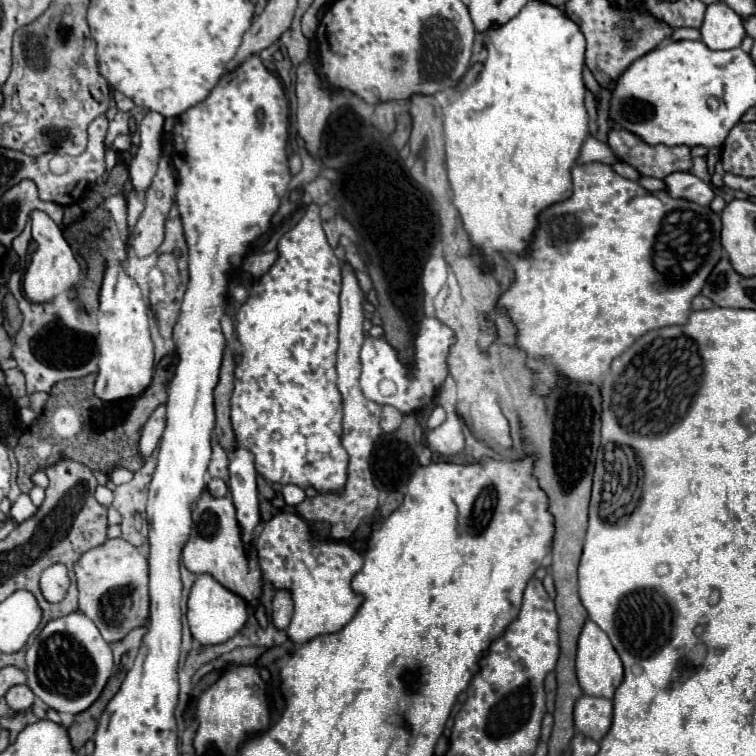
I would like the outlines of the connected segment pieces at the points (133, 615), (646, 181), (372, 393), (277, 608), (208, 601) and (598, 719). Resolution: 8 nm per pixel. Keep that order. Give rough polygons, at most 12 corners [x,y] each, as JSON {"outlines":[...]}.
{"outlines":[[[124,538],[74,566],[108,644],[148,624],[148,558]],[[640,176],[638,184],[648,192],[664,190],[664,182],[658,178]],[[422,318],[414,360],[368,336],[362,392],[414,414],[448,376],[450,326]],[[278,590],[272,602],[272,624],[286,630],[292,618],[292,600]],[[210,574],[190,592],[192,636],[202,646],[232,638],[248,602]],[[582,696],[574,724],[600,742],[612,726],[612,700]]]}

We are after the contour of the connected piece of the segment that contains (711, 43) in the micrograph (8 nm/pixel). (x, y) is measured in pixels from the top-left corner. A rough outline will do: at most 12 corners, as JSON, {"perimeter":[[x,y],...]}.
{"perimeter":[[724,2],[708,6],[700,32],[710,50],[738,48],[742,18]]}

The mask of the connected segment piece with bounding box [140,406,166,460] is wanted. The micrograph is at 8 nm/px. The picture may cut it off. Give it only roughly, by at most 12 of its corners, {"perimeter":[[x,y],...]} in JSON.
{"perimeter":[[158,406],[142,428],[140,456],[146,460],[162,438],[166,406]]}

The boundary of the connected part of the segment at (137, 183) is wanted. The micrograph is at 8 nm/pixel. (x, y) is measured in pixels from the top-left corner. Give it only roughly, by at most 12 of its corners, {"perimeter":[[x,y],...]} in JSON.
{"perimeter":[[162,114],[140,122],[140,148],[130,164],[130,180],[144,194],[162,154]]}

